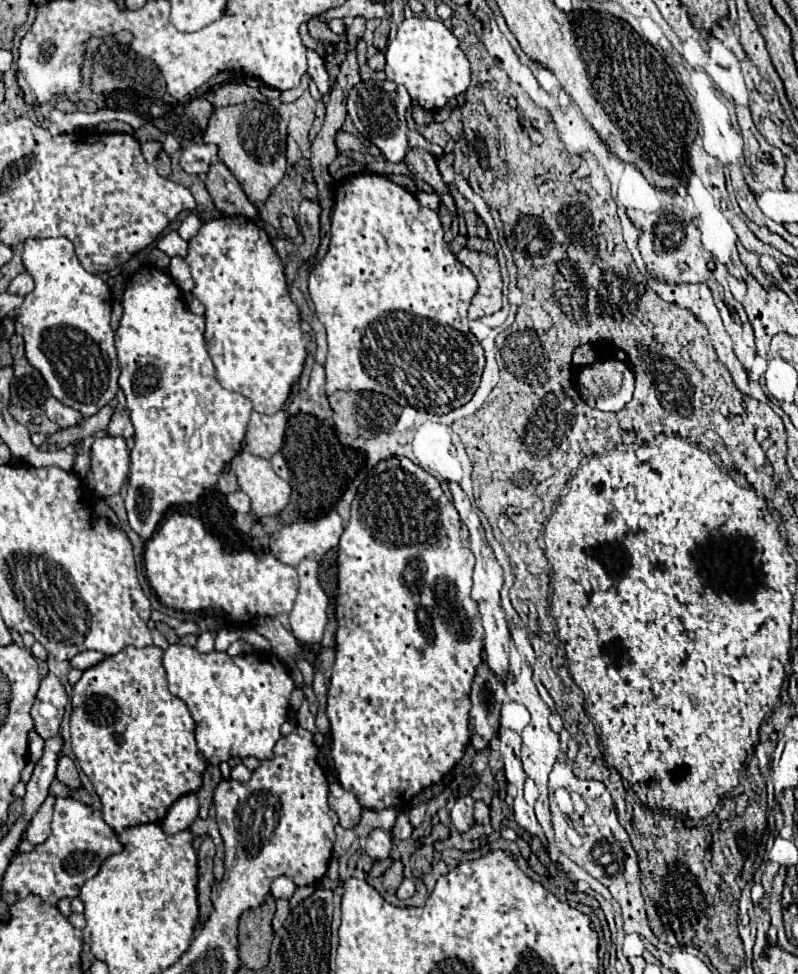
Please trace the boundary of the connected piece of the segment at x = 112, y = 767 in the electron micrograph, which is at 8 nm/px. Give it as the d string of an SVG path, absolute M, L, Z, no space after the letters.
M154 645L144 649L126 647L118 655L106 657L82 673L72 689L70 743L80 769L86 773L102 801L104 821L116 833L140 823L162 823L178 797L198 793L208 763L196 747L194 727L196 723L186 703L168 691L162 649Z

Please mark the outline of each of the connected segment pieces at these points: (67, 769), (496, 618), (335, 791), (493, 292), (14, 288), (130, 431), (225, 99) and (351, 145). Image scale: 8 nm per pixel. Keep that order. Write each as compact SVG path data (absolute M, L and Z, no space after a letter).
M60 757L56 779L62 781L64 785L68 785L70 789L78 789L80 787L80 777L78 777L76 765L74 765L74 761L70 757Z
M450 483L450 491L452 491L452 503L460 513L462 523L468 527L470 531L470 551L476 557L476 567L474 567L474 585L472 585L472 597L480 607L480 615L482 615L482 625L484 625L484 649L486 649L486 663L490 665L490 669L498 675L498 677L506 677L508 675L508 653L510 653L510 629L508 629L508 621L506 621L506 613L502 609L500 603L500 589L504 585L504 573L502 567L498 565L490 545L486 543L484 537L484 527L474 511L474 507L470 505L470 499L466 497L466 493L460 489L460 485Z
M340 783L330 785L328 803L330 803L332 811L338 815L340 825L344 829L352 829L362 819L362 805L358 803L358 799L350 791L342 789Z
M464 247L460 253L456 253L456 259L466 265L476 281L478 281L478 291L472 297L470 309L468 309L468 319L480 319L484 315L492 315L502 309L502 275L500 275L500 265L496 257L490 257L482 251L472 251Z
M20 273L18 277L12 279L12 283L8 287L8 293L12 293L12 295L28 295L32 289L34 289L32 277L28 273Z
M122 391L116 395L116 411L114 411L112 421L108 425L108 435L120 435L124 439L134 437L134 427L132 427L132 421L130 421L130 411L126 409L126 399L124 399Z
M228 83L228 85L222 85L222 87L214 89L212 93L208 93L208 99L210 99L210 103L216 109L218 107L226 107L226 105L238 105L238 103L250 101L250 99L268 103L268 99L258 89L252 89L252 87L244 85L244 83Z
M340 130L336 135L336 145L340 151L358 151L360 141L353 134Z

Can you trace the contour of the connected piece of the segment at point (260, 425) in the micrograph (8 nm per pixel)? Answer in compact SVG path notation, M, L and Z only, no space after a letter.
M254 411L246 429L242 449L262 459L270 459L274 453L282 449L288 417L284 411L278 411L274 415L264 415Z

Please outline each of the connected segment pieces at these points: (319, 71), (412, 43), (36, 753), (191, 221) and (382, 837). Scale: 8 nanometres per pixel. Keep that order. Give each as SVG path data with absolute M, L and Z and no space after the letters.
M308 49L308 73L310 73L312 81L318 85L320 93L328 95L330 93L330 77L326 73L324 59L316 51L310 51L310 49Z
M428 17L404 19L384 55L384 73L388 81L404 85L410 97L418 101L426 111L440 111L450 99L464 93L470 85L470 61L466 59L466 53L462 53L460 41L442 21L434 21Z
M30 731L30 735L28 735L28 751L30 751L30 759L34 763L42 757L42 749L44 749L44 739L38 737L36 731Z
M188 215L188 217L182 221L182 225L178 227L178 235L180 235L184 241L190 241L190 239L198 233L200 225L202 225L202 221L200 221L196 215Z
M374 829L374 831L368 835L368 841L366 841L364 851L366 851L374 861L380 861L380 859L386 859L386 857L388 857L390 847L392 847L392 837L390 837L386 831L382 831L382 829Z

